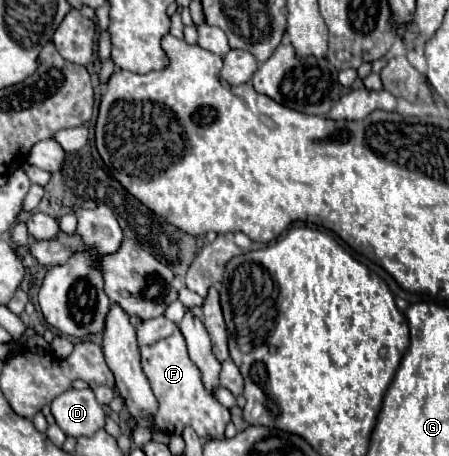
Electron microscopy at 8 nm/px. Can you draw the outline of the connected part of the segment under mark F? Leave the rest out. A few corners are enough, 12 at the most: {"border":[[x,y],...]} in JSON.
{"border":[[138,324],[154,428],[224,438],[230,412],[204,390],[178,326]]}

